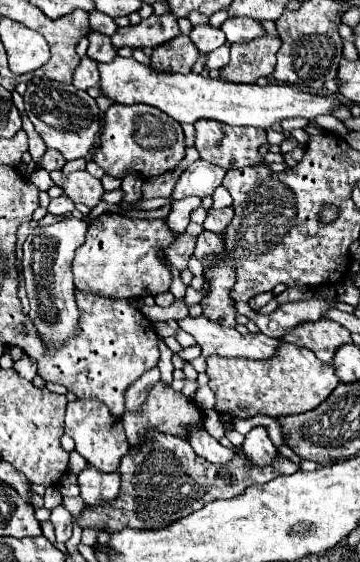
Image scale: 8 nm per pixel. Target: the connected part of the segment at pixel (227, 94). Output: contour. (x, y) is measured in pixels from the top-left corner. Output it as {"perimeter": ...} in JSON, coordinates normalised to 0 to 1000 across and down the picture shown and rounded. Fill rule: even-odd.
{"perimeter":[[[319,100],[314,110],[281,114],[281,160],[286,171],[303,171],[331,185],[414,185],[453,196],[464,206],[503,221],[542,221],[558,210],[608,214],[636,224],[708,224],[708,228],[753,228],[797,210],[853,210],[869,217],[892,203],[919,203],[953,185],[931,171],[886,171],[836,164],[803,149],[653,149],[608,139],[581,139],[558,132],[436,132],[414,117],[381,110],[375,103]]]}

